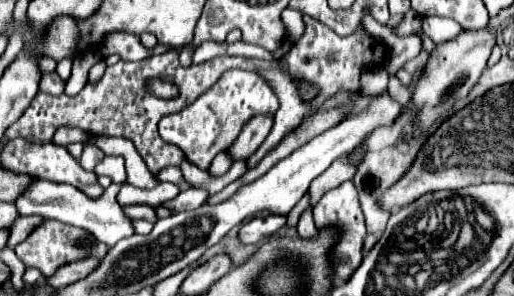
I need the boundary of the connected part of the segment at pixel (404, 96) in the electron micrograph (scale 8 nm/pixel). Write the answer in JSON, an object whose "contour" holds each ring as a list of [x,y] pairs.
{"contour":[[[389,75],[389,93],[393,99],[397,97],[399,103],[403,103],[405,107],[411,105],[411,91],[405,85],[401,85],[401,81],[395,75]]]}

